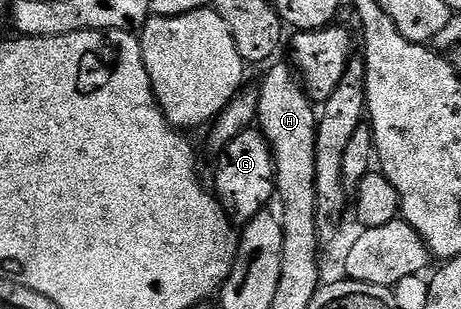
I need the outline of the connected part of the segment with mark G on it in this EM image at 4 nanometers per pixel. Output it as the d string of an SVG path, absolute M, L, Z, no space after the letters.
M251 128L240 132L236 140L232 140L223 150L217 151L218 163L214 166L214 183L212 189L218 201L226 209L231 223L245 224L251 222L258 214L267 209L266 206L276 198L274 184L274 157L270 151L268 140L261 130Z

